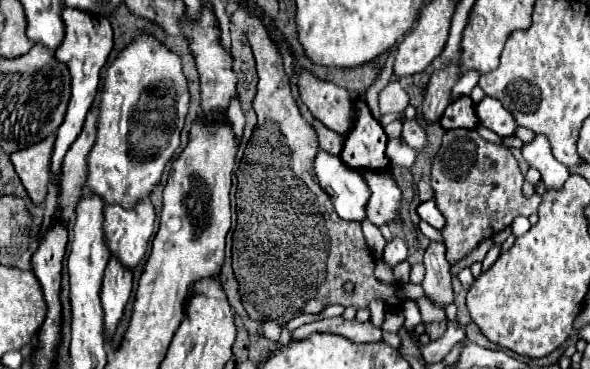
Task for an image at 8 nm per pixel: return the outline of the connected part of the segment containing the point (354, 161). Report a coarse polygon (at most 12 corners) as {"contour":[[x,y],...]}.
{"contour":[[356,100],[356,128],[342,162],[360,172],[390,170],[386,134],[366,102]]}

